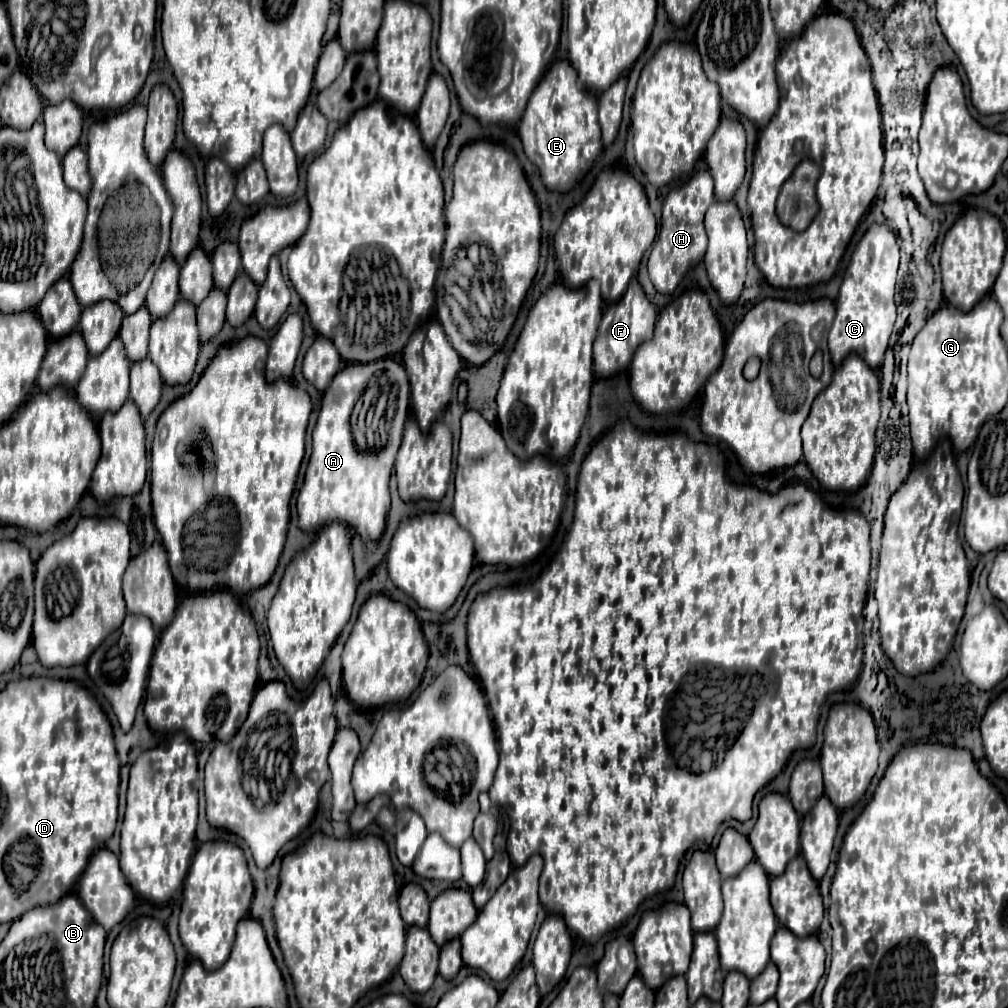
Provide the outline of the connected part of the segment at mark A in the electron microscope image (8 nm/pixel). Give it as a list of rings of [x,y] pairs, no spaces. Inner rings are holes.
[[[384,358],[368,364],[346,364],[344,370],[332,378],[330,386],[324,392],[320,416],[312,432],[312,456],[296,502],[302,530],[312,532],[322,524],[342,520],[344,524],[352,526],[366,542],[374,542],[382,536],[386,514],[390,508],[388,482],[396,460],[396,452],[400,448],[402,428],[408,416],[408,398],[410,384],[406,380],[406,370],[394,358]],[[380,372],[386,372],[388,378],[394,384],[398,384],[398,418],[392,420],[392,436],[388,436],[386,446],[362,452],[358,450],[356,440],[352,436],[350,416],[358,396],[364,392],[372,374]]]

